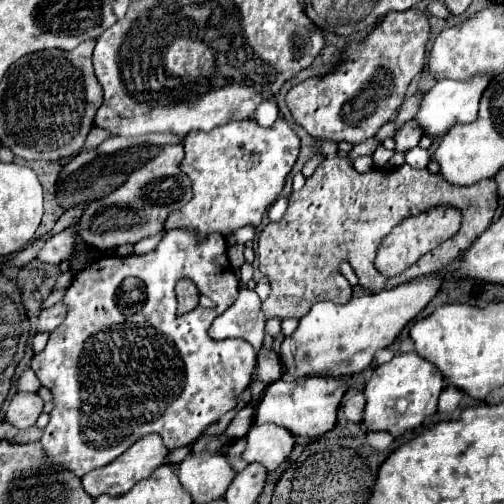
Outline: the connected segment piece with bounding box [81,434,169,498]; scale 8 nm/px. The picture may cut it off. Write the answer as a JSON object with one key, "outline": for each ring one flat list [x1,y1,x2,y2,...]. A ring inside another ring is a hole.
{"outline":[[155,434,153,436,145,436,137,444,133,444,133,448,129,448,129,452,125,452,125,456,119,456,117,460,113,460,113,464,107,464,105,468,89,472,89,476,83,476,81,478,83,488,85,488,85,492,91,498,97,498,101,494,121,496,125,492,129,492,139,480,149,478,151,472,167,460,167,454,169,454,169,450,161,444,161,436,155,436]]}

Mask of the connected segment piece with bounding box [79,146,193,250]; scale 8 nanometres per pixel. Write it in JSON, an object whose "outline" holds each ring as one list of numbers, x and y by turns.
{"outline":[[165,146,161,154,135,170,129,180,105,198,95,200,81,216,81,238,99,250,111,250,121,244,137,244,139,240,163,230,165,218,185,206,193,192,191,180,181,172,185,152,181,146]]}

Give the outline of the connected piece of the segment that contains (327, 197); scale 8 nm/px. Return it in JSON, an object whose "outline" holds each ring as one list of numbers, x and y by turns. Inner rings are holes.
{"outline":[[319,138,317,144,321,146,317,154,323,156,323,162,299,192,291,192,285,216,279,222,267,224,257,242,259,270,271,284,271,294,263,302,263,312,267,318,277,316,279,320,301,320,319,300,331,300,335,304,349,302,351,286,339,272,341,262,349,262,359,276,359,284,373,294,411,282,417,276,443,270,493,222,499,206,497,184,493,178,481,180,473,186,453,186,441,174,431,174,427,168,417,170,407,164,389,170,387,176,385,170,379,168,361,174,347,158,337,156,337,144,333,140],[437,204,455,206,463,212,459,232,449,242,439,244,433,252,419,258,417,264,409,266,409,270,401,272,399,276,381,276,373,266,379,242,401,220]]}

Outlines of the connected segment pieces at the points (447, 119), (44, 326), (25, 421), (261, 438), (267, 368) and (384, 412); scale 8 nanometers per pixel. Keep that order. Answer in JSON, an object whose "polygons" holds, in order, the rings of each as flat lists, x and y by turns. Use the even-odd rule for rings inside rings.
{"polygons":[[[477,74,469,80,439,80,421,100,421,108,415,114,415,120,419,122,421,128,425,128,427,136,437,138,443,136,453,124,467,124,477,118,477,106,481,100,481,94,485,92,487,84,491,82,493,76,487,74]],[[57,302,51,308,41,310,37,330,39,332,51,332,53,328,57,328,57,324,61,324,65,320,65,316,67,316,67,306,63,302]],[[17,392,9,402,5,420,17,428,29,428,37,422,41,412,43,412,43,400,39,398,39,394]],[[261,424,253,426,247,434,247,450,243,452,243,460,261,462,269,472,273,472,293,450,297,438,287,432,287,428,277,424]],[[261,348,261,354,259,354,259,376,257,376,257,380,263,380,265,384,273,384,279,378,281,378,281,364,279,364,277,354,273,350]],[[417,352,397,354,391,362,379,366,365,386,365,424,369,430,383,430,391,436,401,436,437,412,437,400,443,388,443,374,431,362,421,358]]]}

